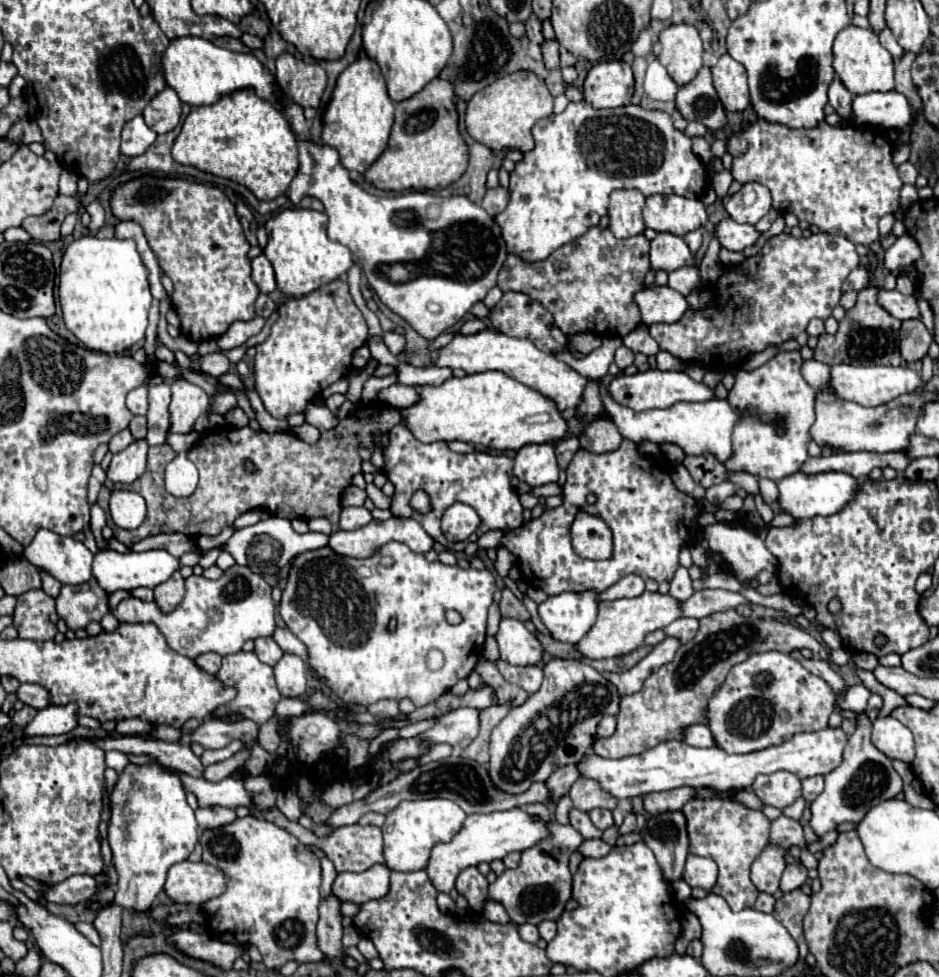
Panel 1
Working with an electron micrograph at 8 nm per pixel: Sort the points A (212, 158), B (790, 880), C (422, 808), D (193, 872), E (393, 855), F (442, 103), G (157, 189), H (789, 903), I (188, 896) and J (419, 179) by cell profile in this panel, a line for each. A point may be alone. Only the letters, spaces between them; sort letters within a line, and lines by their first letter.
A
B
C E
D I
F J
G
H

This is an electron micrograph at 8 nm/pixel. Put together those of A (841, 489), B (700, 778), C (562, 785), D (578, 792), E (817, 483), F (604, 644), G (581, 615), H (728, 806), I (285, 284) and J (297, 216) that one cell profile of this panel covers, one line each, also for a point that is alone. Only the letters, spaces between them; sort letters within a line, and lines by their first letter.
A E
B
C
D
F
G
H
I J

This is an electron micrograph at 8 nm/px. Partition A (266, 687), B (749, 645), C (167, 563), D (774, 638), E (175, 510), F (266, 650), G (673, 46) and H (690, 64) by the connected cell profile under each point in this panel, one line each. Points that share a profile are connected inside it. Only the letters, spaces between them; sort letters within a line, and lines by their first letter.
A
B D
C
E
F
G H

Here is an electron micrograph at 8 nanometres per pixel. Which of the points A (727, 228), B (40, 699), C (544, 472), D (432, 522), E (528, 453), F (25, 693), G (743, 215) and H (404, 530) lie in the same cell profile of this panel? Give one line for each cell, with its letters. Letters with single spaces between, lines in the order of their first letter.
A
B F
C E
D
G
H

